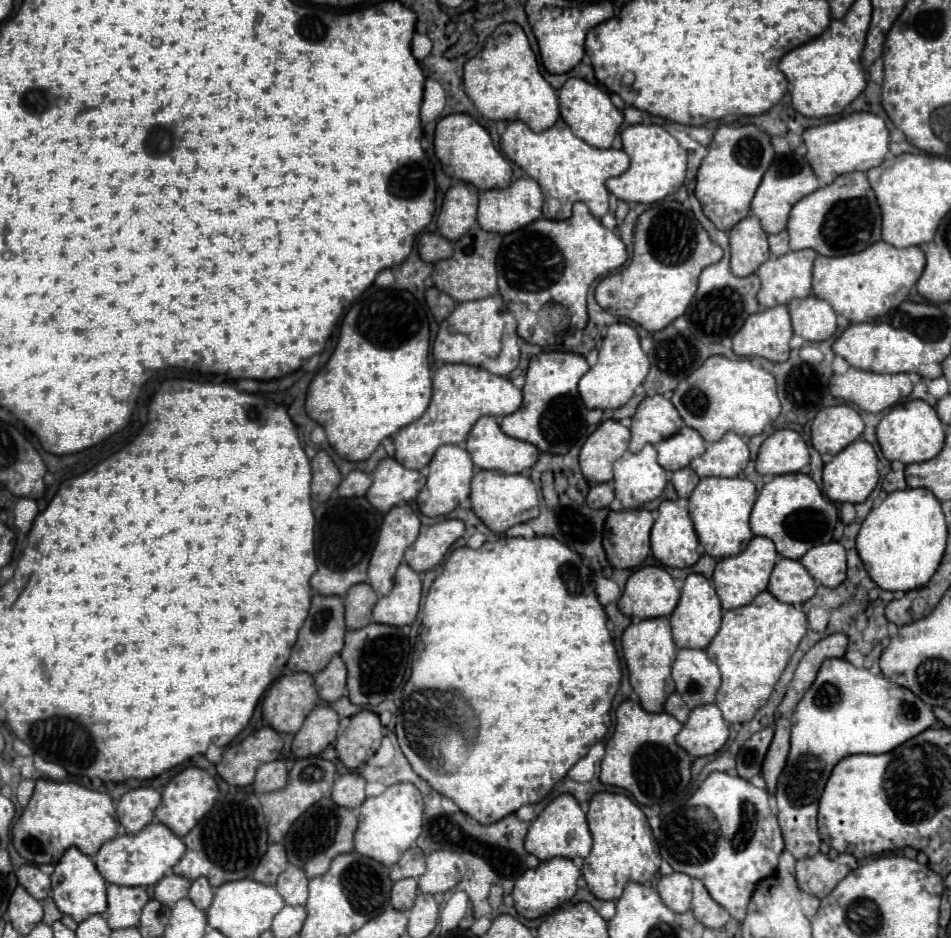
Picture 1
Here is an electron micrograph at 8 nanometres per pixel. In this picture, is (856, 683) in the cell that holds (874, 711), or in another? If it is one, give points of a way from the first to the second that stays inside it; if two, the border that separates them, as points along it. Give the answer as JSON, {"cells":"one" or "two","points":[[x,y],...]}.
{"cells":"one","points":[[866,696]]}

